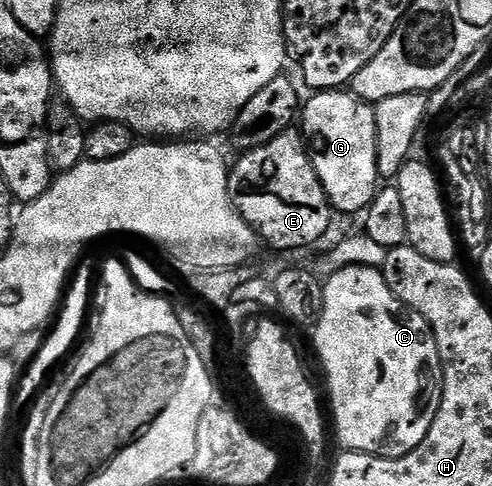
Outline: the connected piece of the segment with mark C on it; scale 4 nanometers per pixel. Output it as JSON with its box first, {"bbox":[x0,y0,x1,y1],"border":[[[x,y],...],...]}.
{"bbox":[312,266,442,460],"border":[[[352,266],[339,272],[331,272],[325,277],[322,285],[322,312],[313,325],[312,331],[314,331],[314,348],[318,351],[319,358],[322,359],[322,368],[326,371],[326,384],[330,387],[330,404],[334,407],[334,428],[338,431],[339,442],[343,444],[341,447],[348,452],[363,452],[369,456],[383,456],[389,460],[395,460],[416,450],[416,446],[420,446],[420,442],[428,438],[428,430],[432,430],[432,422],[436,418],[442,397],[440,350],[436,346],[436,338],[428,322],[424,322],[420,314],[411,312],[394,297],[379,269]]]}

